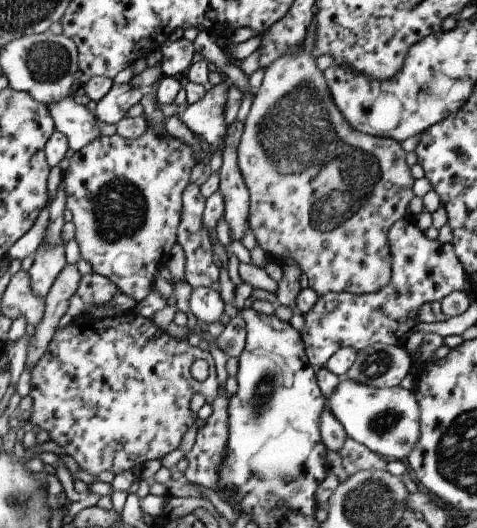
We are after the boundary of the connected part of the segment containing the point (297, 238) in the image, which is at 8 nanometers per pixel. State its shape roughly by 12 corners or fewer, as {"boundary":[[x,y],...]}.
{"boundary":[[302,48],[236,151],[248,227],[317,296],[389,282],[414,180]]}

